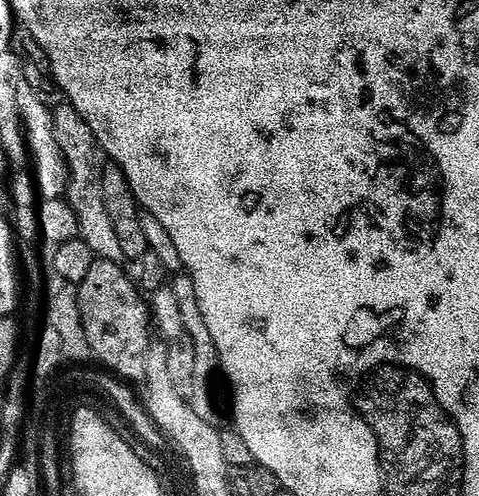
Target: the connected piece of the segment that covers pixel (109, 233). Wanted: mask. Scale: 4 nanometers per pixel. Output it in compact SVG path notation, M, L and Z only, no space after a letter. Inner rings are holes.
M68 103L58 104L52 112L54 132L69 162L71 174L68 176L67 200L76 214L79 215L80 238L98 258L120 262L125 257L125 252L121 246L119 235L111 223L111 215L107 215L107 207L101 194L102 182L99 180L99 169L97 173L96 161L98 138L95 136L94 126Z

